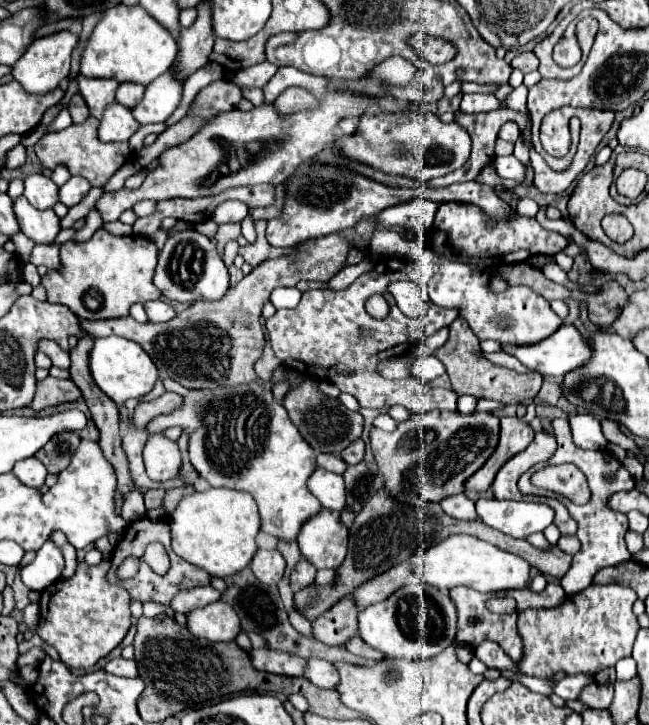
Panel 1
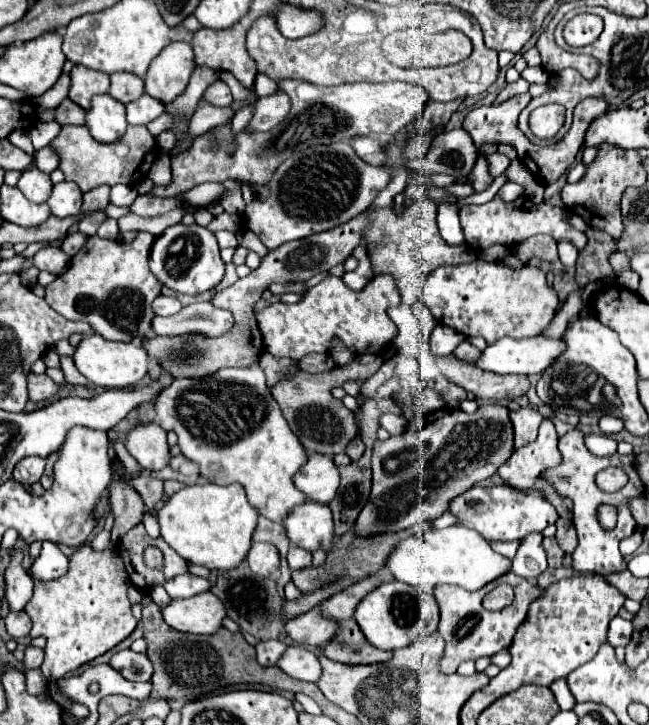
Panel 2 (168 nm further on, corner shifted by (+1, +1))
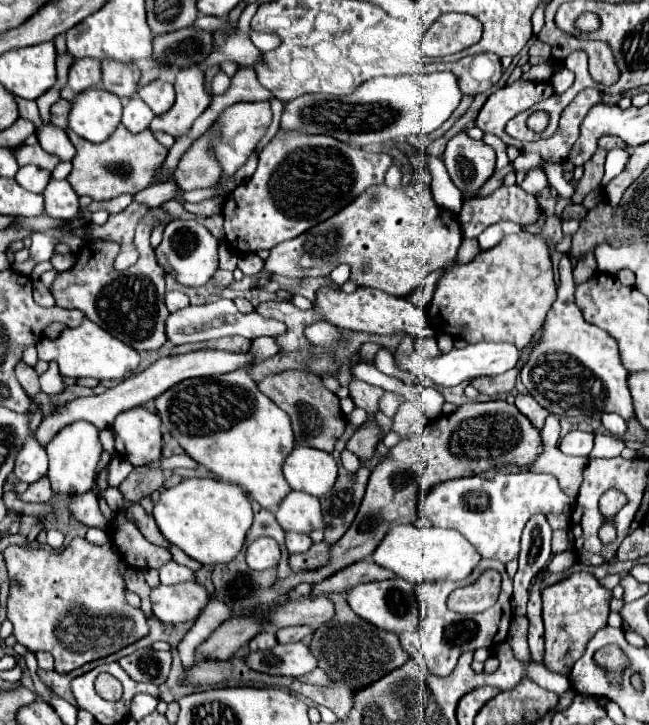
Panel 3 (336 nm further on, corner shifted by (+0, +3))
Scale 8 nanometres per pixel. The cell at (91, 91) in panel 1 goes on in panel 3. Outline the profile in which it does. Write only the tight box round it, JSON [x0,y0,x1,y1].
[60,58,102,100]

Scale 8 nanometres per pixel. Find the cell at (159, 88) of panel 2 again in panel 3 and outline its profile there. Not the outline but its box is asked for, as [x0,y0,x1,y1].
[138,80,174,116]

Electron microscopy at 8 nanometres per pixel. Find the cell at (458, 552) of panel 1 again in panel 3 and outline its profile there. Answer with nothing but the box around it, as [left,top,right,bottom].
[372,524,480,584]

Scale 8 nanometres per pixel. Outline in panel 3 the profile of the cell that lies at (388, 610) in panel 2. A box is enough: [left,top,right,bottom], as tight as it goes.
[346,578,422,632]

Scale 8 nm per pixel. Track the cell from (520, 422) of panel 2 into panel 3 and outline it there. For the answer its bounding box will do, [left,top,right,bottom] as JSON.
[516,394,548,428]

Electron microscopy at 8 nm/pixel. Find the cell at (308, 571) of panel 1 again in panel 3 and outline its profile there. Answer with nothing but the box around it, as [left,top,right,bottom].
[286,532,310,554]

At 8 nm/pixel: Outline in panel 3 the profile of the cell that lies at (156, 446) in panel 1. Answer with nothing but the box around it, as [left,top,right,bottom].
[110,406,162,466]

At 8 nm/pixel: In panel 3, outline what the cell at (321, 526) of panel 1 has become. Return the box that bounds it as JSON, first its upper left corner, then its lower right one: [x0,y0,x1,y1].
[274,490,322,534]

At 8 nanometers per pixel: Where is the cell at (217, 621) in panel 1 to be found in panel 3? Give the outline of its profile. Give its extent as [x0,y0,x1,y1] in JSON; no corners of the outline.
[150,582,208,624]

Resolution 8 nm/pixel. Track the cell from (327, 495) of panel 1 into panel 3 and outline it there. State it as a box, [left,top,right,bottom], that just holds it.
[282,446,338,496]

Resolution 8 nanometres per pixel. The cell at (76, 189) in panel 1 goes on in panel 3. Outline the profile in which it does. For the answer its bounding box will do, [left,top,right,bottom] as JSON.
[46,180,80,220]

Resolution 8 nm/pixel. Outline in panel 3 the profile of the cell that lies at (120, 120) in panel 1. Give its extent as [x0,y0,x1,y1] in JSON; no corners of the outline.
[68,88,122,142]

